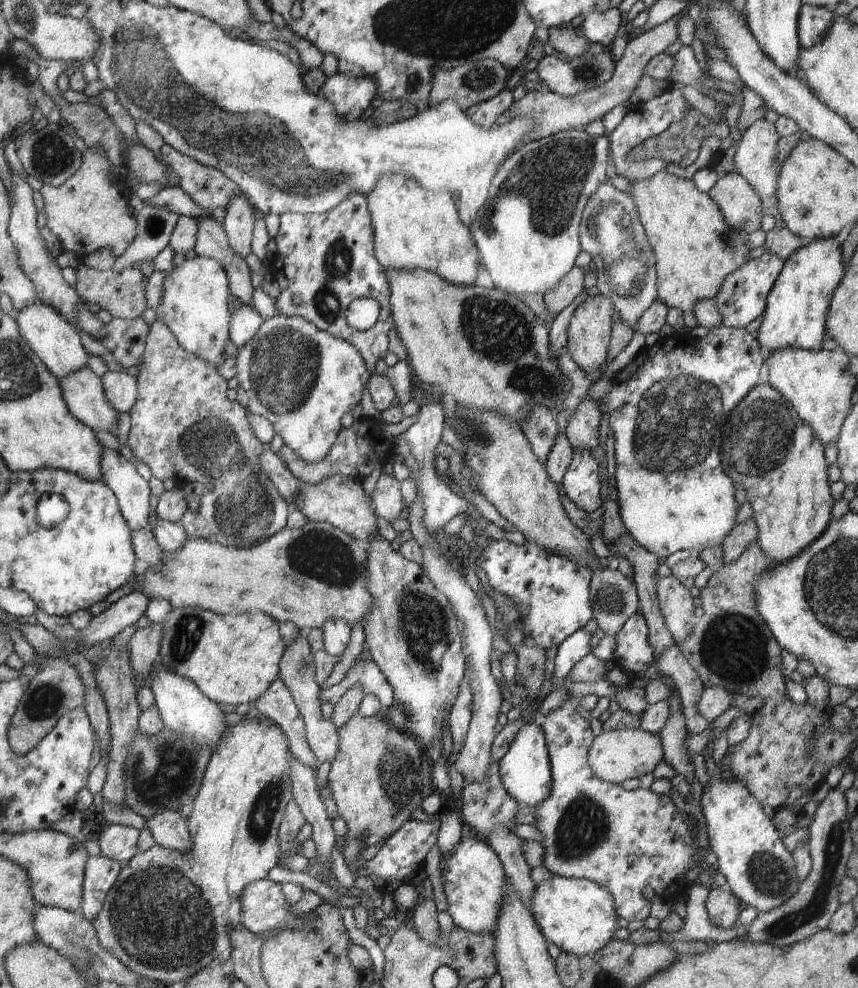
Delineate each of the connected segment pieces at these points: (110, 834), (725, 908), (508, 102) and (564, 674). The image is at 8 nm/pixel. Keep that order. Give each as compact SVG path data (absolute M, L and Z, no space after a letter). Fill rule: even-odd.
M111 823L97 842L101 853L125 865L138 852L140 830L130 825Z
M720 887L710 889L705 907L713 925L723 929L736 927L736 920L742 911L740 902L741 900L728 889L723 890Z
M504 88L494 98L472 105L465 112L466 116L479 127L492 127L512 106L512 93L508 88Z
M578 629L557 648L555 671L548 680L552 681L556 688L562 686L564 680L568 680L571 668L591 652L590 637L586 629Z

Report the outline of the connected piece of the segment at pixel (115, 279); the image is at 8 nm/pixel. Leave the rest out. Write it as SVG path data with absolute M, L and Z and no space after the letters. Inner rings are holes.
M81 265L76 270L76 292L84 302L98 304L100 308L120 319L137 319L146 309L145 286L147 284L138 265L126 267L119 273L114 270L97 271Z

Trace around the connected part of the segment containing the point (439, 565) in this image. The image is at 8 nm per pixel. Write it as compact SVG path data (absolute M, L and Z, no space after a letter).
M422 546L424 565L422 568L430 577L434 586L449 600L458 616L464 621L464 655L467 658L467 666L470 675L470 690L473 692L472 718L469 724L467 735L458 751L458 758L455 759L455 768L470 783L484 782L487 780L491 765L491 744L496 732L496 724L502 721L499 713L502 704L501 691L496 679L490 671L490 652L492 652L492 628L486 619L480 598L466 583L465 578L460 574L459 569L453 569L448 563L447 554L439 556L438 552L431 547Z

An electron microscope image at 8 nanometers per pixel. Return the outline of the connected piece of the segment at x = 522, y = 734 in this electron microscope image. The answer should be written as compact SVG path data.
M524 723L517 730L505 755L498 761L500 776L506 792L520 805L539 805L550 792L552 780L549 752L542 727L536 723Z

